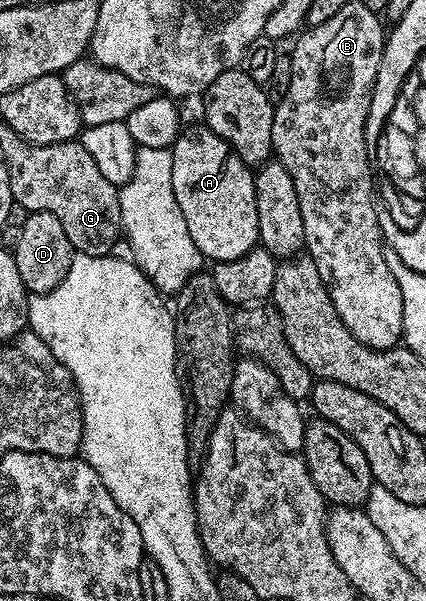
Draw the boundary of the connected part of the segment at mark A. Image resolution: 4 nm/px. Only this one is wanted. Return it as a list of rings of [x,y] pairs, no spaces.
[[[204,124],[189,126],[179,133],[169,149],[176,204],[180,204],[180,212],[184,212],[184,224],[188,224],[188,232],[203,259],[211,263],[236,260],[259,245],[255,171],[245,166],[216,132]]]

